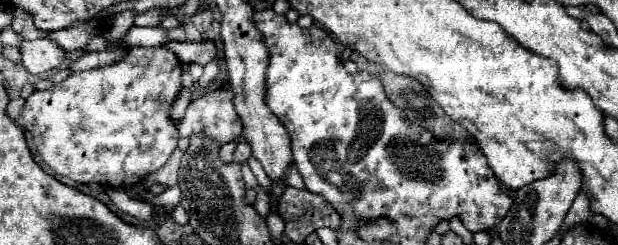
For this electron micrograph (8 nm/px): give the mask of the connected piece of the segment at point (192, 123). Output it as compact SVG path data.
M230 85L208 91L192 99L184 119L176 125L180 137L204 135L218 145L238 143L242 135L240 117L234 109L234 91Z

